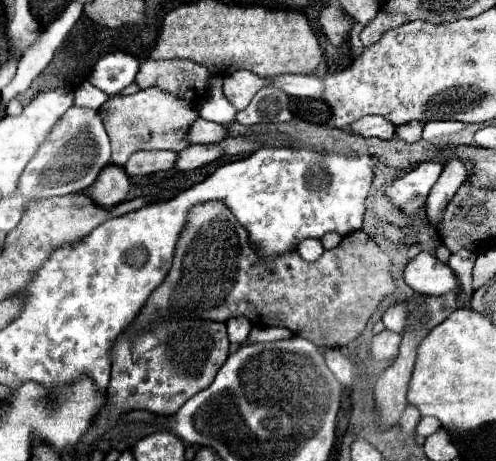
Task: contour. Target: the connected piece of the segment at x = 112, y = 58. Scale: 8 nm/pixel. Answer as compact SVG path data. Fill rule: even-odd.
M124 51L106 53L94 65L92 85L106 91L112 97L134 81L138 67L140 67L140 61Z

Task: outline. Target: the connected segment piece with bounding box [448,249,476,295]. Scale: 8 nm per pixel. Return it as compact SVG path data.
M460 249L450 257L448 265L460 275L460 295L470 295L472 289L472 265L476 261L476 253L468 249Z

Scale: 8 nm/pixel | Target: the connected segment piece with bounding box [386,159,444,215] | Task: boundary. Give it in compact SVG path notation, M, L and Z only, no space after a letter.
M424 161L414 171L398 177L386 191L390 201L398 207L402 207L408 215L414 215L428 197L432 185L440 177L444 169L444 163L436 161Z

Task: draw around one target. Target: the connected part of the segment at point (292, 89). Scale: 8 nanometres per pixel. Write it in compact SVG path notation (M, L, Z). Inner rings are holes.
M280 75L276 77L276 83L272 87L278 87L294 97L310 97L320 99L324 93L324 83L316 75Z

